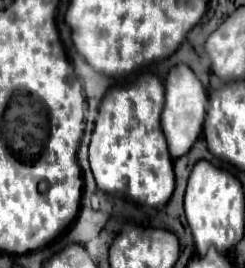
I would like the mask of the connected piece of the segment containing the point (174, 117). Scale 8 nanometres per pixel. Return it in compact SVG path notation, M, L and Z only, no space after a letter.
M176 65L166 77L166 103L162 111L162 129L168 141L168 149L174 159L188 153L194 141L202 133L202 123L206 115L206 89L188 65Z

